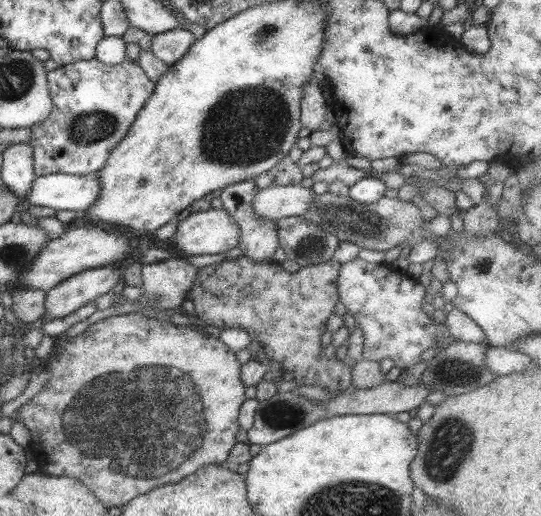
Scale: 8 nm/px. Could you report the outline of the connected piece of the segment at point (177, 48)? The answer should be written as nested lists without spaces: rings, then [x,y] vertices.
[[[173,28],[173,30],[151,36],[149,51],[161,63],[171,66],[187,53],[193,42],[195,38],[191,32]]]

